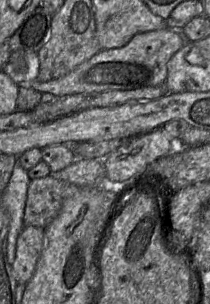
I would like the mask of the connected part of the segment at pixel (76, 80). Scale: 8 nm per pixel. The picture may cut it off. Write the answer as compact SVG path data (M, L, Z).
M163 28L137 33L123 47L100 50L63 77L41 82L22 83L20 87L33 88L40 93L51 93L56 97L79 93L101 93L110 90L130 90L146 86L165 84L168 62L184 47L185 42L178 30Z

